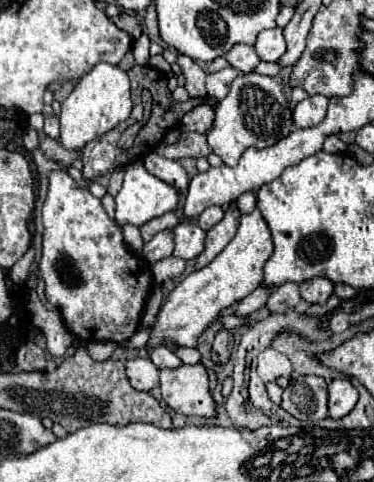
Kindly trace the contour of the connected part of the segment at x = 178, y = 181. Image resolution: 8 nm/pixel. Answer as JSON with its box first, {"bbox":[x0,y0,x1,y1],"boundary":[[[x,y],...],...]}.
{"bbox":[143,153,189,193],"boundary":[[[149,153],[143,161],[145,169],[155,175],[157,179],[173,185],[179,193],[185,193],[187,191],[187,185],[189,185],[189,177],[185,173],[185,169],[177,163],[177,161],[171,161],[171,159],[165,159],[157,153]]]}

